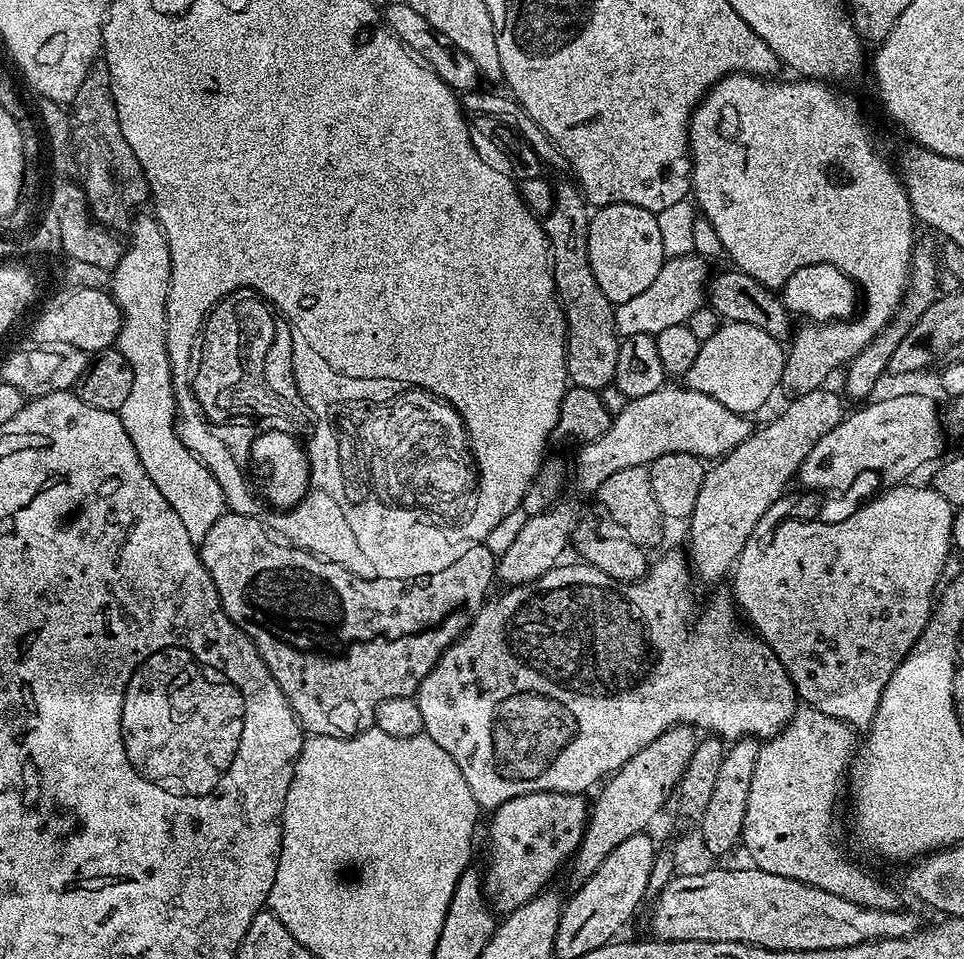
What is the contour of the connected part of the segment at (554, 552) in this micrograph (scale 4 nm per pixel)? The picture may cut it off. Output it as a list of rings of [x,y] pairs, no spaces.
[[[567,498],[549,506],[537,516],[528,516],[522,531],[514,538],[514,543],[506,549],[496,561],[495,579],[504,586],[528,584],[531,580],[540,580],[551,568],[557,567],[565,559],[564,551],[570,548],[574,531],[576,508]]]

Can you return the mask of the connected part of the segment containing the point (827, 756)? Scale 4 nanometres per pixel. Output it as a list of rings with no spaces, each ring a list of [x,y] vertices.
[[[804,706],[796,711],[792,721],[777,736],[769,736],[761,743],[754,779],[750,782],[750,798],[746,798],[746,818],[740,835],[742,848],[752,859],[749,860],[751,867],[766,870],[766,874],[794,878],[870,910],[899,912],[905,907],[905,897],[850,864],[840,854],[832,837],[832,807],[836,804],[836,791],[842,788],[842,781],[854,759],[852,736],[854,730],[850,725],[843,724],[838,718],[830,718],[816,708]]]

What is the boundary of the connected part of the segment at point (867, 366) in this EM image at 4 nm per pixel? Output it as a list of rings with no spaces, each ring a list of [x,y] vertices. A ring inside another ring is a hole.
[[[924,238],[917,239],[916,243],[912,246],[912,265],[908,271],[908,285],[904,288],[904,299],[900,307],[897,308],[894,315],[890,318],[888,327],[883,328],[876,335],[870,342],[870,346],[866,346],[866,350],[862,350],[862,354],[858,354],[851,360],[846,366],[846,371],[843,373],[843,376],[845,376],[842,392],[849,401],[860,400],[856,402],[864,402],[873,395],[871,392],[875,390],[876,383],[883,376],[886,376],[888,372],[888,363],[894,355],[894,350],[898,346],[898,342],[902,342],[902,338],[906,338],[906,334],[910,334],[914,322],[918,322],[918,318],[922,318],[922,314],[926,314],[926,310],[935,302],[940,291],[940,272],[941,269],[938,267],[937,241],[924,240]]]

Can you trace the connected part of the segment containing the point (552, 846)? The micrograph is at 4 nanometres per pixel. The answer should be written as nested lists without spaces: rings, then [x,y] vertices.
[[[535,792],[510,798],[491,813],[488,868],[482,879],[485,897],[497,913],[512,912],[543,891],[558,868],[575,855],[590,815],[584,799],[574,792]]]

